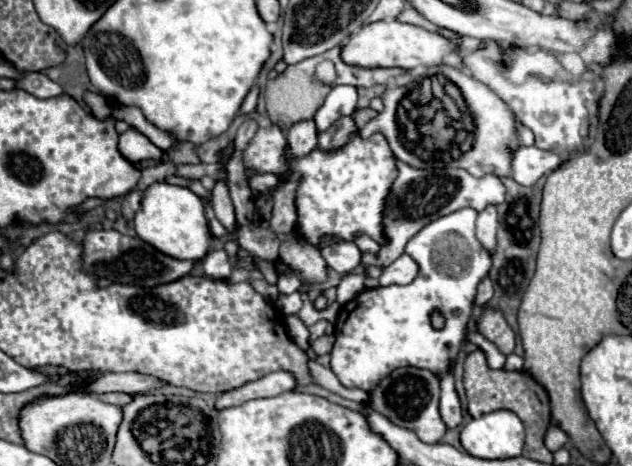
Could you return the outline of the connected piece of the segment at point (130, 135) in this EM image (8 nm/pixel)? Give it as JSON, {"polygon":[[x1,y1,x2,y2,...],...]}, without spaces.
{"polygon":[[134,128,126,130,124,134,120,134,118,150,130,162,140,162,140,160,148,160,148,158,162,160,162,156,164,156,164,152,160,148,156,148,144,134,140,134]]}

